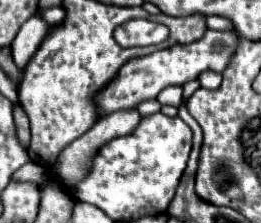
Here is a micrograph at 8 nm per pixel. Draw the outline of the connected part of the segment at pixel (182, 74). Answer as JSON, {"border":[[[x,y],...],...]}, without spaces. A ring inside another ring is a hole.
{"border":[[[205,31],[205,35],[199,41],[193,41],[189,45],[173,45],[169,49],[155,51],[145,57],[137,57],[125,65],[125,69],[119,71],[119,77],[113,79],[97,97],[97,107],[101,115],[109,115],[117,109],[133,109],[145,99],[155,99],[161,89],[169,85],[183,85],[185,81],[197,79],[203,71],[217,71],[223,73],[229,65],[231,57],[235,55],[235,49],[239,45],[239,33],[237,31]]]}

